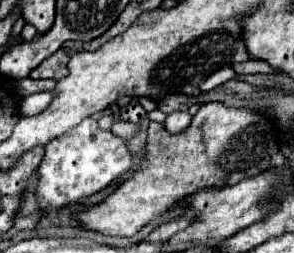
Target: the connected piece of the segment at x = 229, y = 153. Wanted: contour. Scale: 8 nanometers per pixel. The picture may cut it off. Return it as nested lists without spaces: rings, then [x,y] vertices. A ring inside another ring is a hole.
[[[206,103],[198,109],[198,113],[192,117],[190,125],[182,133],[168,133],[164,123],[152,121],[148,127],[148,139],[146,139],[146,155],[142,165],[134,175],[130,175],[124,183],[116,187],[114,193],[110,193],[104,201],[94,205],[92,209],[78,209],[76,219],[84,229],[110,235],[110,237],[132,237],[136,231],[140,231],[146,223],[150,223],[160,213],[174,207],[174,201],[182,201],[190,197],[192,193],[200,189],[220,189],[228,187],[236,181],[242,181],[246,177],[260,175],[272,167],[272,153],[278,153],[278,141],[272,133],[268,119],[264,115],[258,115],[252,109],[236,109],[236,107],[224,107],[222,103]]]

